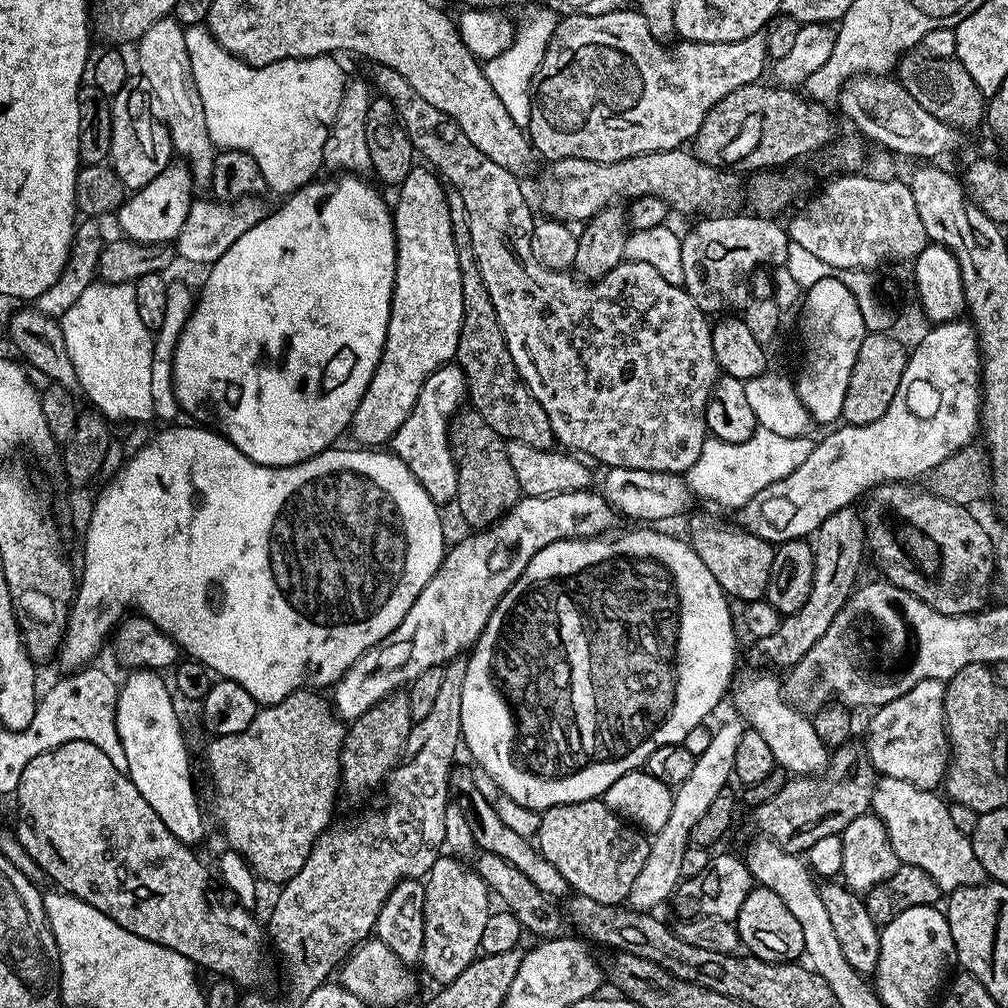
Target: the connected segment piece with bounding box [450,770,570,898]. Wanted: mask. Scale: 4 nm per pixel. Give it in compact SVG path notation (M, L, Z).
M459 770L453 771L450 776L450 788L455 799L456 796L460 799L457 800L458 806L466 814L466 822L470 824L470 834L474 838L477 849L490 851L491 854L496 854L506 862L512 863L515 868L522 870L522 874L526 874L526 878L530 878L530 882L534 882L534 886L538 886L538 890L542 890L542 894L553 898L564 898L569 895L570 889L566 878L562 878L554 862L547 860L529 837L519 836L502 822L496 813L495 803L486 801L478 794L471 775L464 773L463 776Z

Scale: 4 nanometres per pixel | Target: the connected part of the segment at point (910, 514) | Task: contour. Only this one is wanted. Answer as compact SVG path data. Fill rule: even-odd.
M889 482L877 484L867 493L868 505L862 508L864 521L864 539L870 560L880 567L879 575L889 584L898 586L917 596L926 606L938 610L947 616L966 616L975 614L985 607L988 587L994 584L996 567L996 549L993 537L976 521L975 511L963 504L950 502L944 496L938 496L931 490L923 492L912 488L908 482ZM892 508L900 521L891 524Z

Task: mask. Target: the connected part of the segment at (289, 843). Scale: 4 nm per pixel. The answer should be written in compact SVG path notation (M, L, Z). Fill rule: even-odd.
M300 689L296 692L290 693L282 702L272 705L265 705L261 707L255 718L253 718L246 726L244 731L238 734L222 735L213 737L208 743L206 750L206 764L208 772L212 778L214 786L214 796L212 798L212 806L214 814L224 832L224 836L229 844L227 844L233 851L239 852L241 856L251 866L252 871L257 875L261 881L268 881L280 886L288 882L294 874L305 865L306 858L310 854L317 838L321 833L327 831L331 825L331 818L336 804L336 798L342 788L341 776L341 748L344 745L345 734L347 727L345 723L336 716L335 711L331 705L324 699L319 697L319 693L311 689Z

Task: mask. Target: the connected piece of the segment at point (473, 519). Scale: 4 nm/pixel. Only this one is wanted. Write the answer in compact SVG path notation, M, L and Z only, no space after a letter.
M461 410L452 417L450 439L458 470L455 507L460 507L460 516L469 524L469 529L491 528L520 501L522 495L518 478L514 478L514 466L510 466L507 443L475 410Z

